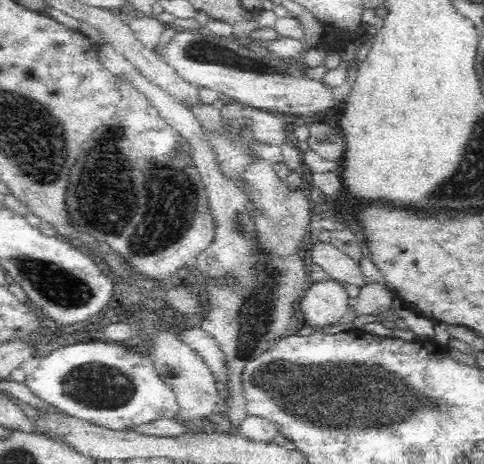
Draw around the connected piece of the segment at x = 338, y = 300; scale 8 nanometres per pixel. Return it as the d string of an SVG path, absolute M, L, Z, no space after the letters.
M326 278L312 282L298 299L298 314L307 325L335 324L347 312L349 294L340 280Z

